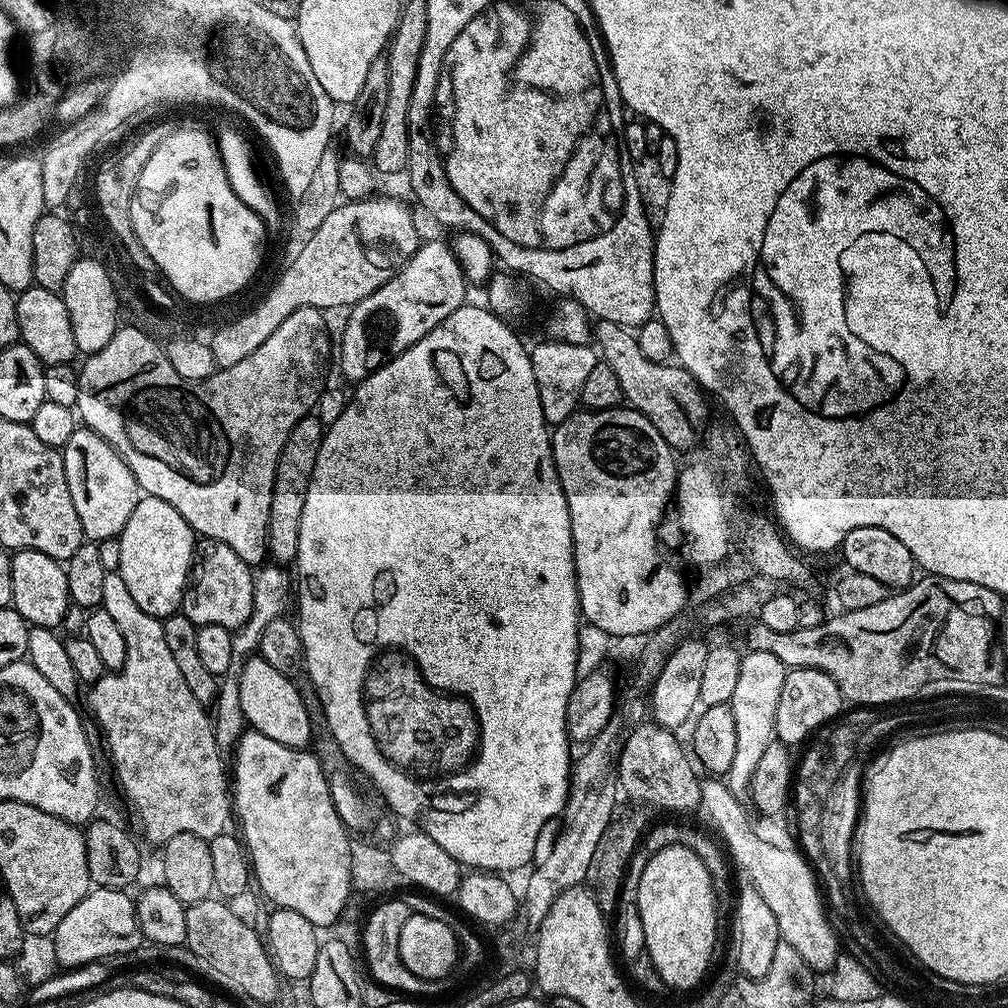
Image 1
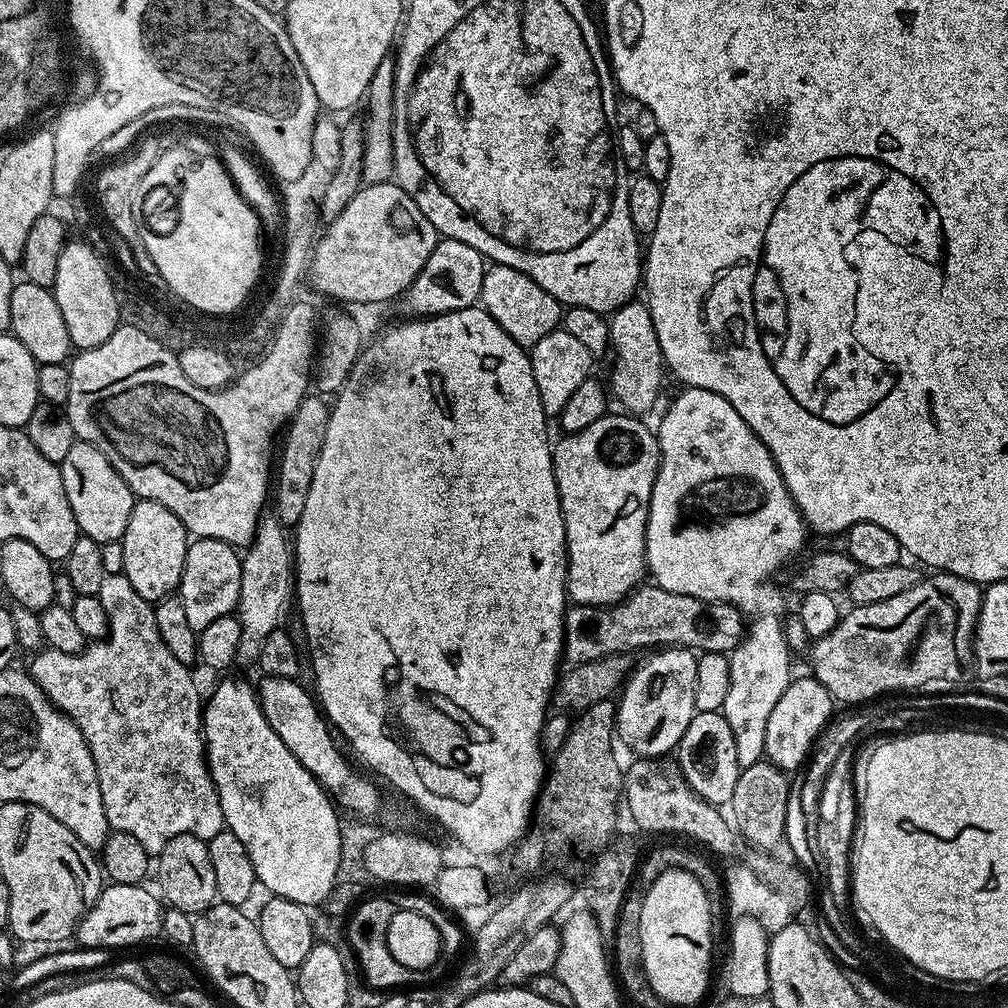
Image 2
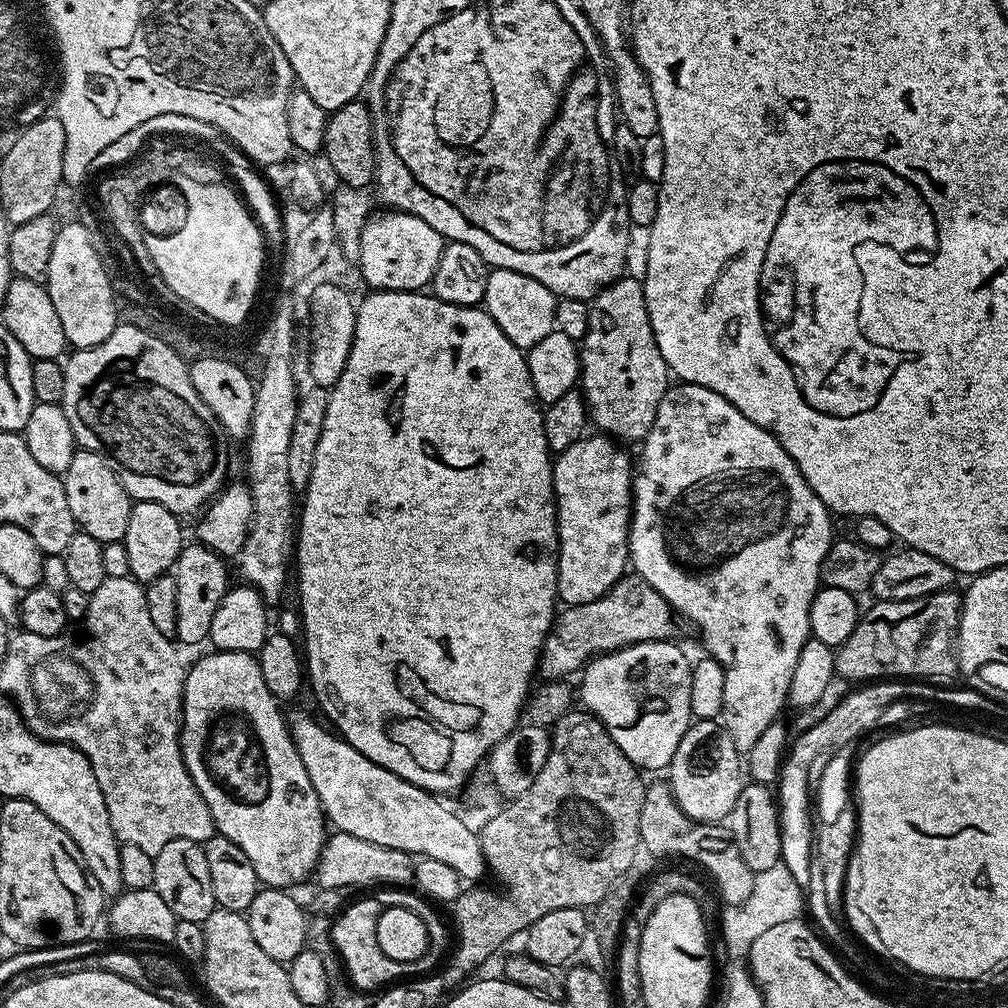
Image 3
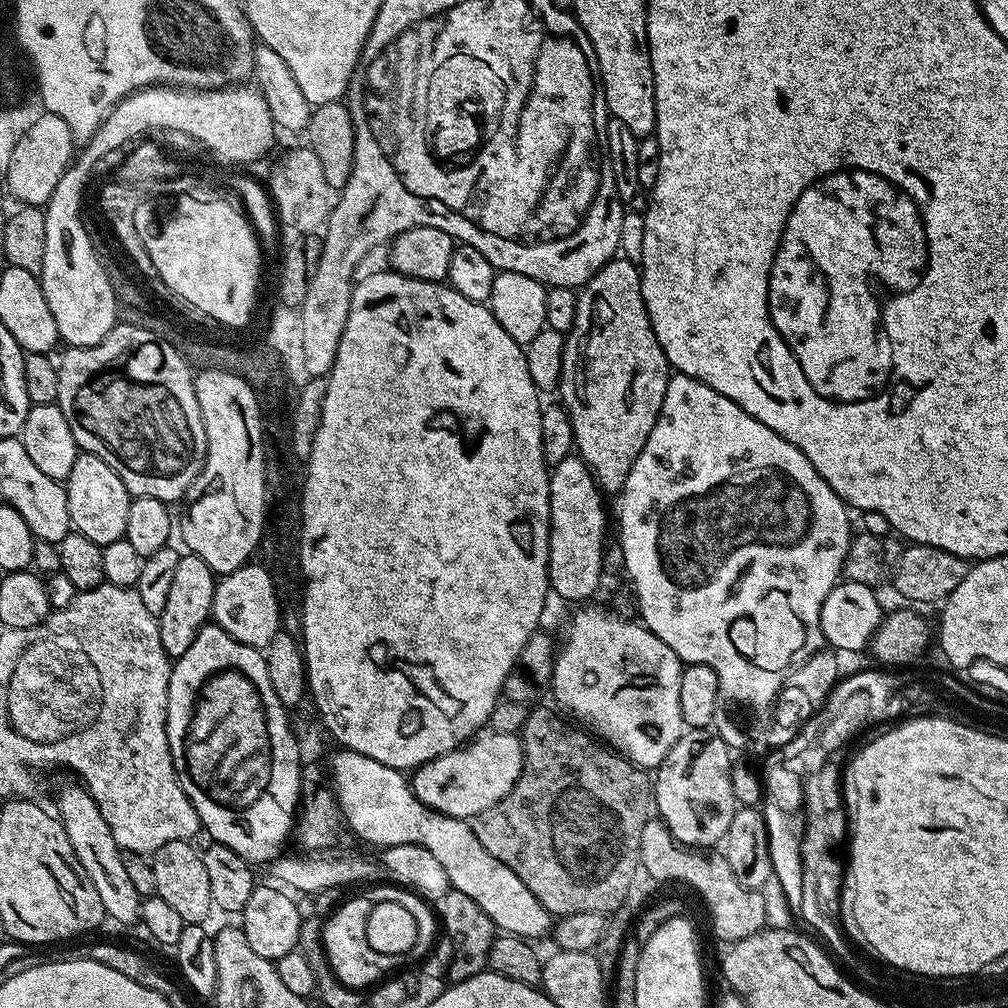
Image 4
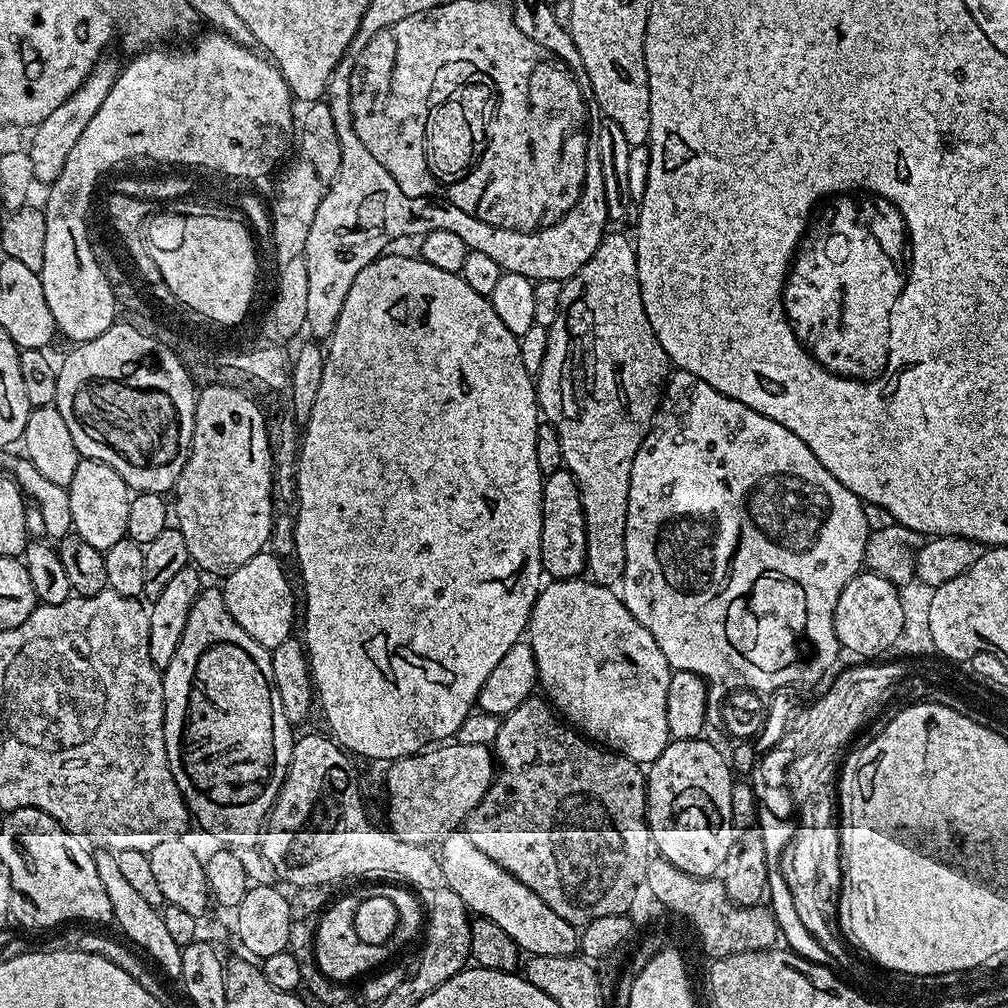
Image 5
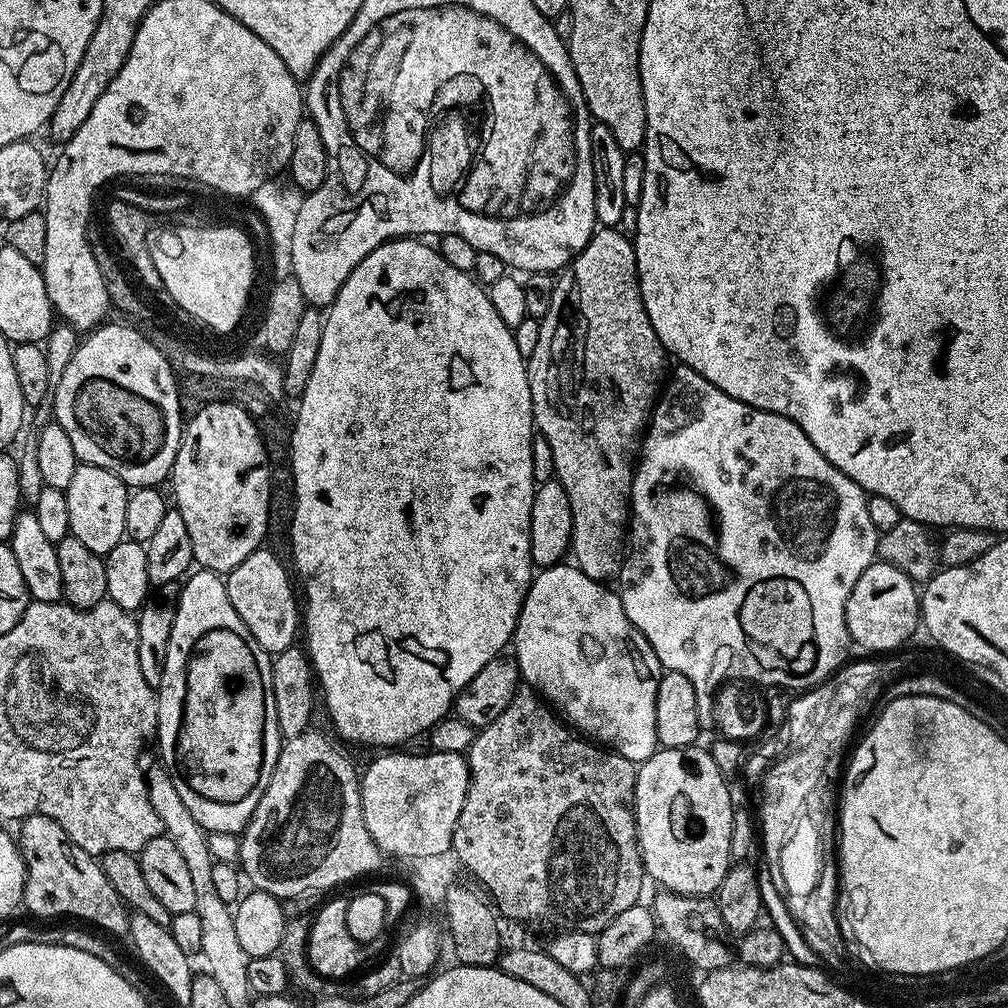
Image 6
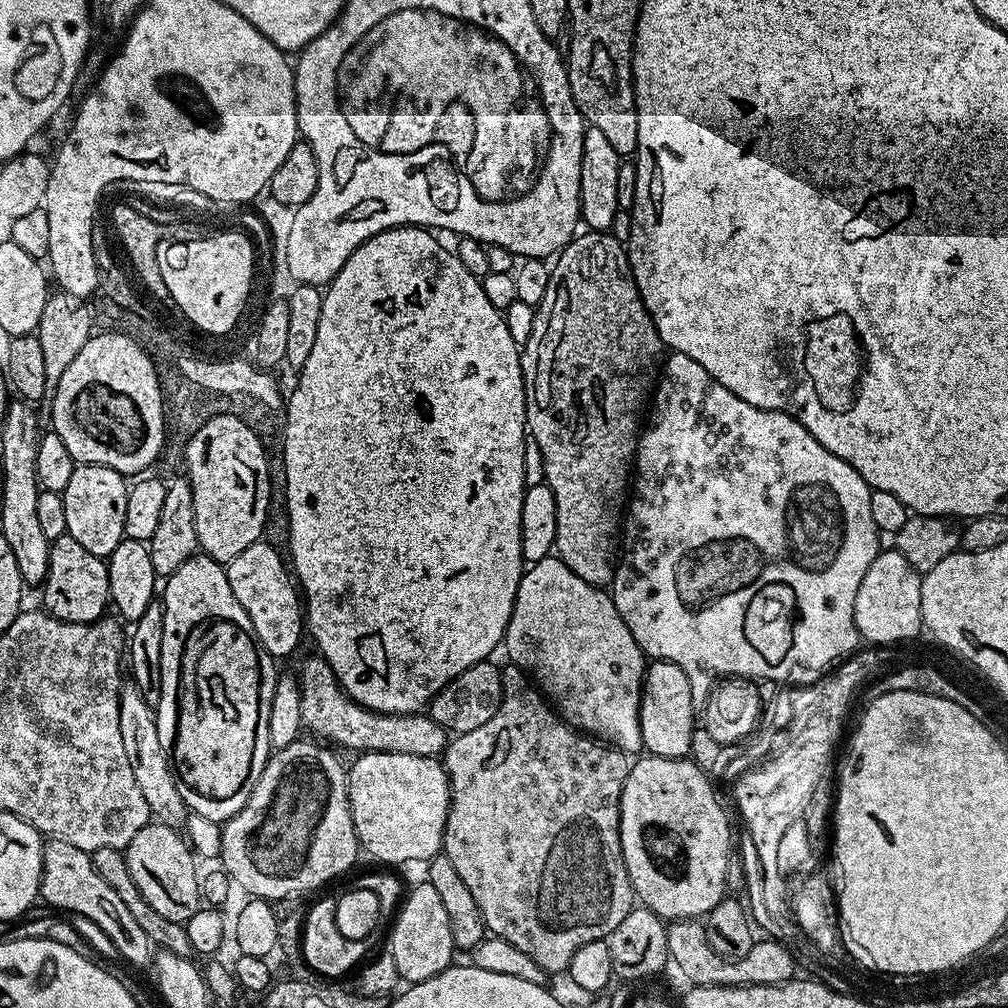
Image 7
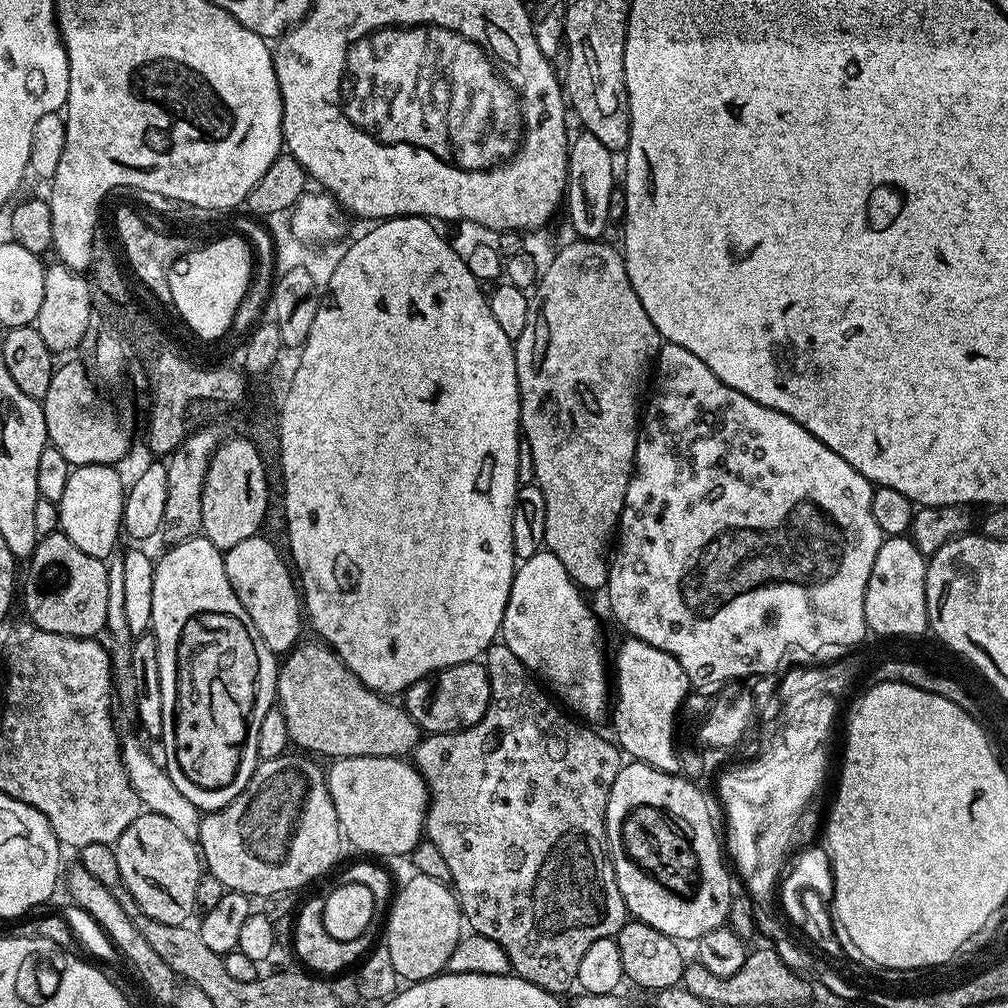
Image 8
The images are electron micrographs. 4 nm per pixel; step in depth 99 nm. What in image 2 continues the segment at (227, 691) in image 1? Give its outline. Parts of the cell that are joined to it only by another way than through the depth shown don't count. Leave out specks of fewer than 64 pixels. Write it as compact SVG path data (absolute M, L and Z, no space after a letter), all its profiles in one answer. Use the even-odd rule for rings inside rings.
M266 512L261 515L255 538L241 557L242 590L236 617L242 635L238 638L235 665L240 668L255 667L260 660L262 643L280 624L280 614L292 596L294 582L294 554L287 529L275 516Z

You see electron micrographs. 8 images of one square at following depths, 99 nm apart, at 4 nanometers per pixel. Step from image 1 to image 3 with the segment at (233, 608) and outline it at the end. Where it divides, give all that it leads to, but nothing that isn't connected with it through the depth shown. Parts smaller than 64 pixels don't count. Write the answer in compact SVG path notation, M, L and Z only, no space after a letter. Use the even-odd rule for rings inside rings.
M188 542L181 548L180 557L174 565L174 575L178 582L175 639L181 645L200 644L208 640L210 622L214 622L214 610L218 610L222 598L230 587L228 568L224 564L227 564L225 557L218 555L213 548L208 548L202 543Z

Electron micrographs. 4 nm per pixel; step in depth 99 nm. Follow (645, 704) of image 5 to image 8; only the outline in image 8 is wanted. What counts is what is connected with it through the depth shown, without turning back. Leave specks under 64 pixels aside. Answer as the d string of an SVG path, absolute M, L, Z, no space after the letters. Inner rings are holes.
M542 550L528 560L519 561L500 636L529 672L551 689L565 709L585 721L596 722L592 720L598 719L603 712L605 715L610 708L610 668L604 665L600 624L583 595L580 585L566 574L554 553Z

